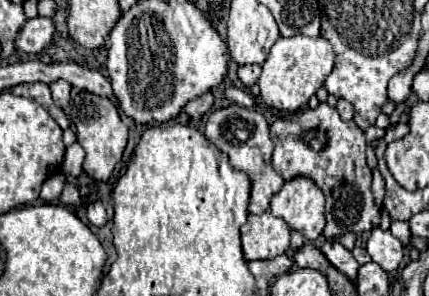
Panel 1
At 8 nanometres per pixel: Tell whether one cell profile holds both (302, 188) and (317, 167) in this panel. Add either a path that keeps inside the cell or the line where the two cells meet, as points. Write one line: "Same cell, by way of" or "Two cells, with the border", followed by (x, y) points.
Two cells, with the border (285, 181), (291, 180), (292, 178), (304, 177), (313, 180), (314, 184), (316, 184), (316, 186), (320, 188), (325, 198), (325, 228), (323, 234)

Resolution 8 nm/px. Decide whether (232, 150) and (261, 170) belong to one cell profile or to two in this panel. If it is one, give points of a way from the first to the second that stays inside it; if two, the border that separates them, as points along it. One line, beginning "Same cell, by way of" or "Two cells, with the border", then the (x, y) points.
Same cell, by way of (245, 161)

